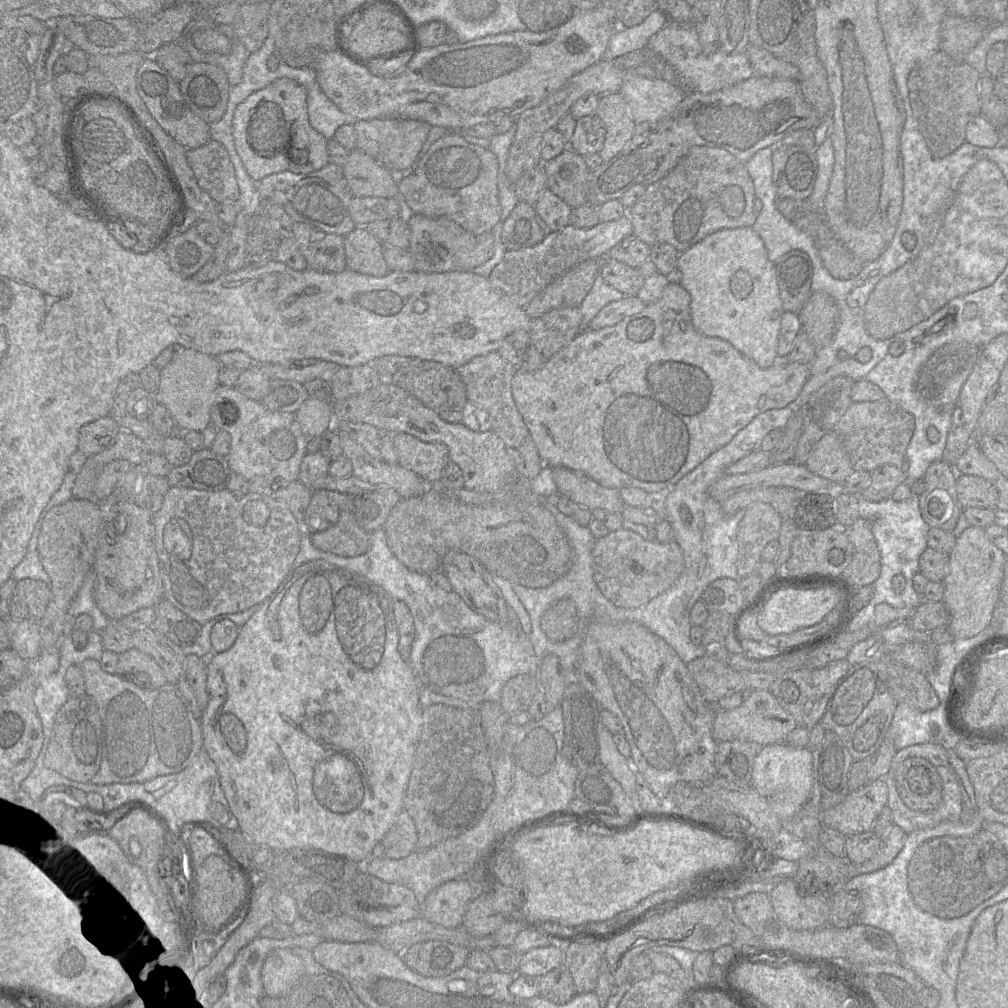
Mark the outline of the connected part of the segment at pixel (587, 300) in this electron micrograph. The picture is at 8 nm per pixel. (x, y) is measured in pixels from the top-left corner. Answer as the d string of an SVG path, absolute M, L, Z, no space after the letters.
M598 275L591 290L580 304L582 330L588 329L591 320L605 305L625 297L627 296L607 284L603 277Z

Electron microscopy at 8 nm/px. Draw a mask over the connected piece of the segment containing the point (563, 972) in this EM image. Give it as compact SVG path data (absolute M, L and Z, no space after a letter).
M565 963L540 976L539 995L557 1004L565 1004L576 995L571 973Z

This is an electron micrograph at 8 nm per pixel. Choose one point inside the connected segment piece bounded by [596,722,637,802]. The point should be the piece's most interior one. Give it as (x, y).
(620, 768)

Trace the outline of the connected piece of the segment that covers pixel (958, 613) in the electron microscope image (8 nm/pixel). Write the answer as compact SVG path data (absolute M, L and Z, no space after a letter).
M969 526L956 538L953 550L949 553L948 573L943 580L942 602L948 609L948 628L955 639L968 639L978 635L991 624L992 613L998 603L1004 575L1006 555L987 537L985 528Z

